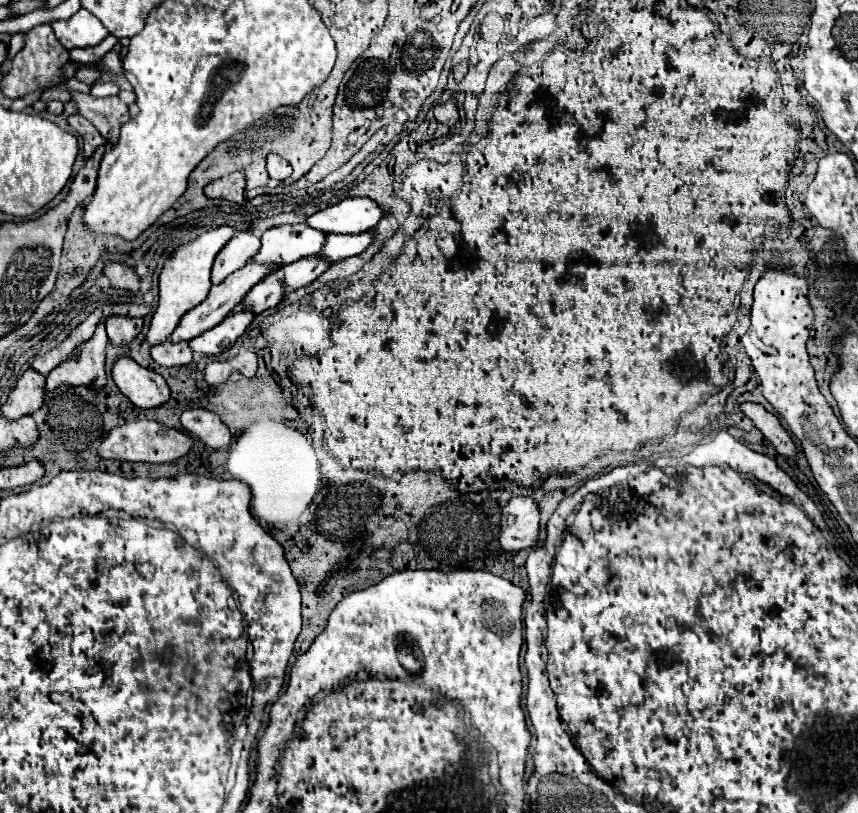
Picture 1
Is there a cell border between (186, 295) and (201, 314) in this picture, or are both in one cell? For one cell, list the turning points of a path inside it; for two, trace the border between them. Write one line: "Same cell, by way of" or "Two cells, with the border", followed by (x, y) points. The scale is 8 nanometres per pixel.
Two cells, with the border (176, 327), (180, 323), (180, 319), (183, 319), (183, 316), (188, 311), (191, 311), (196, 305), (203, 303), (204, 299), (207, 299), (213, 284)

